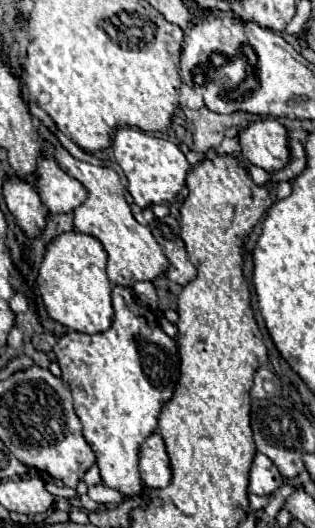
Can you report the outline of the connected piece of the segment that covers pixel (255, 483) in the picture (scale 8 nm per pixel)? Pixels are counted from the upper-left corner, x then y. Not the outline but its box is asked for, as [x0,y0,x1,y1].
[248,452,286,496]

